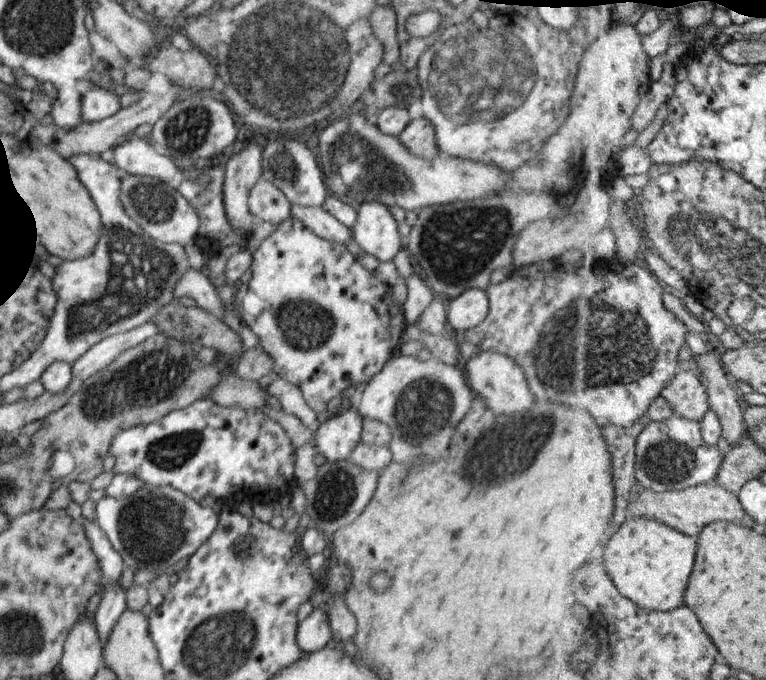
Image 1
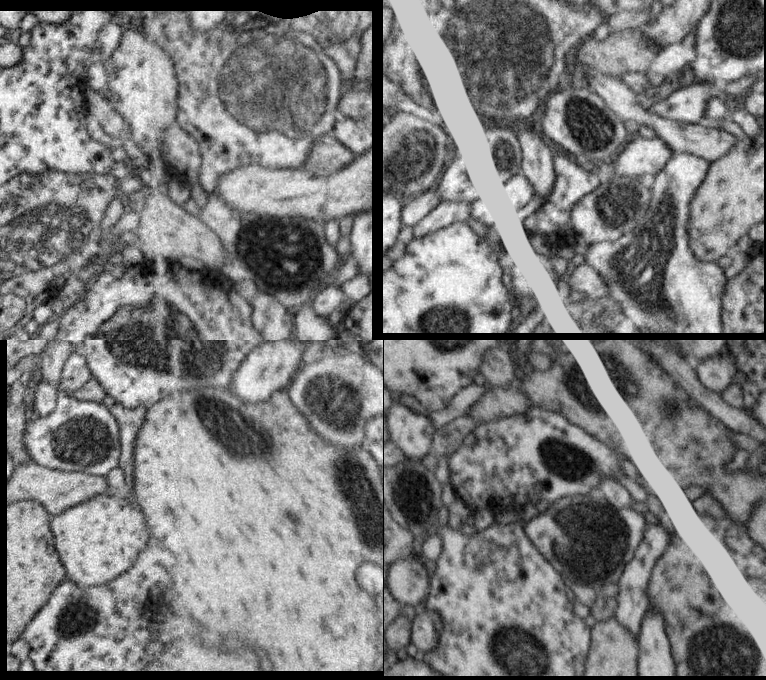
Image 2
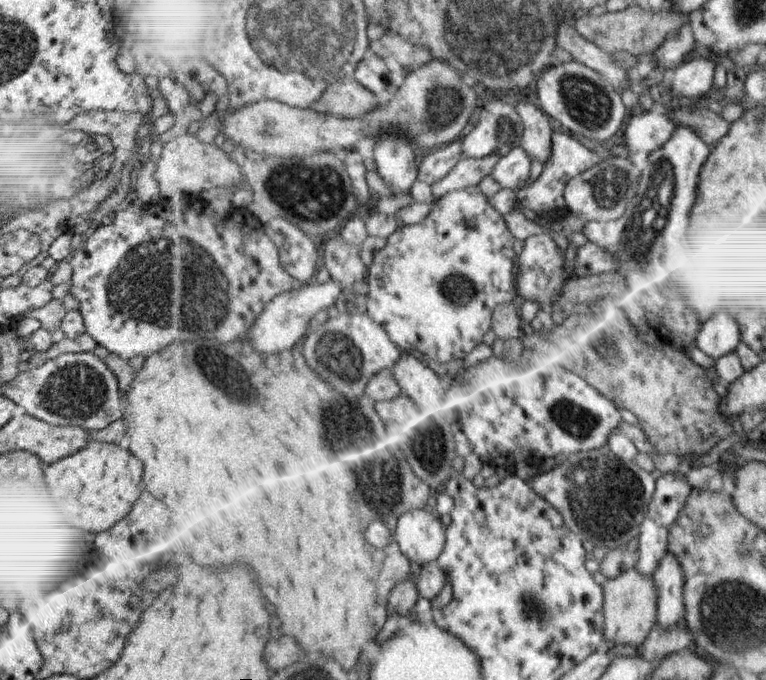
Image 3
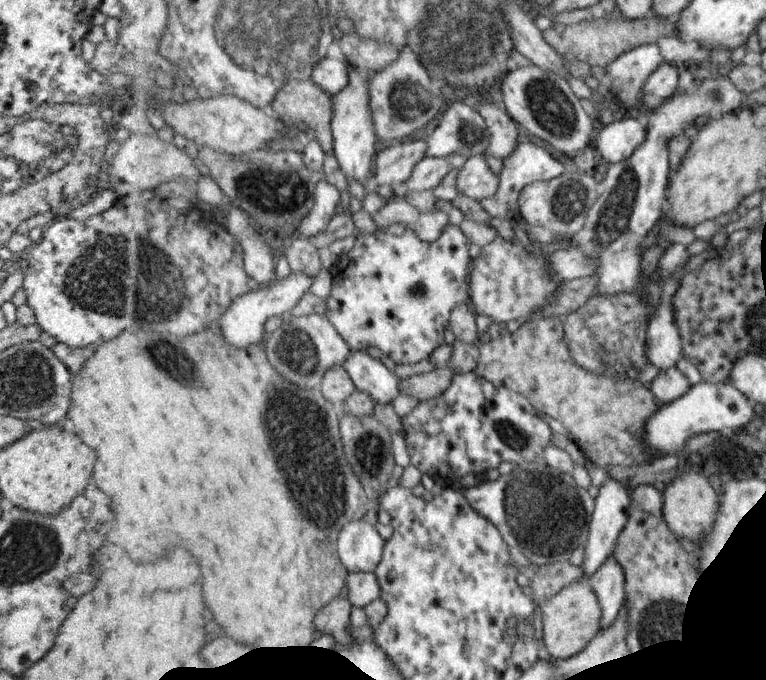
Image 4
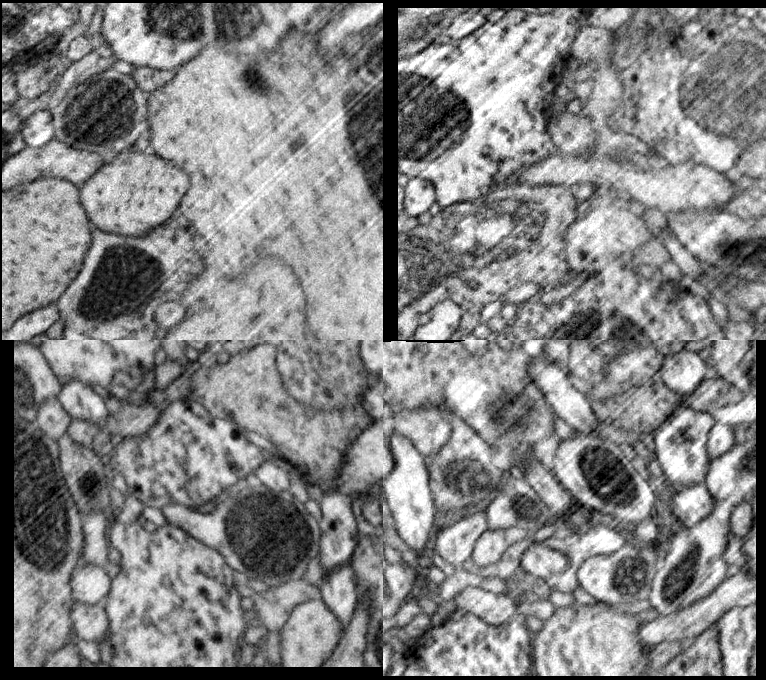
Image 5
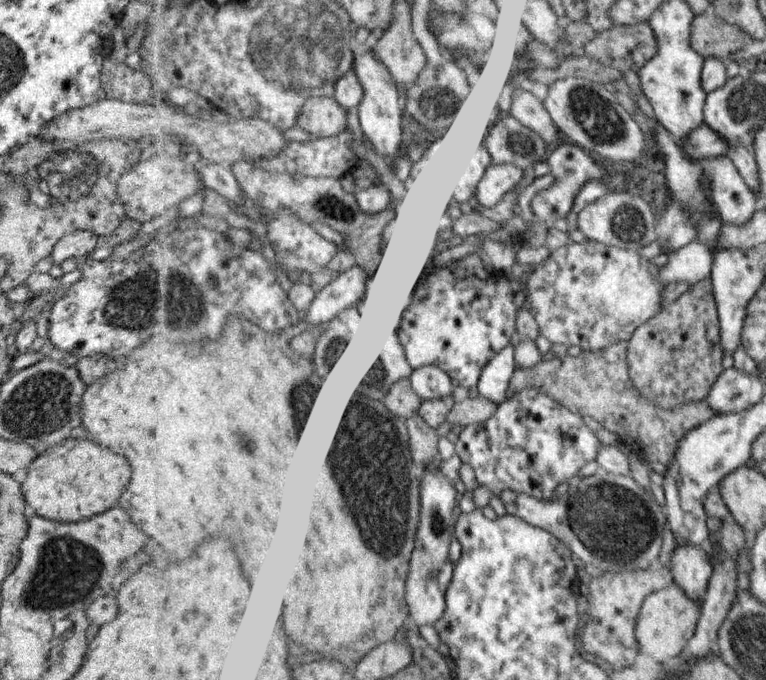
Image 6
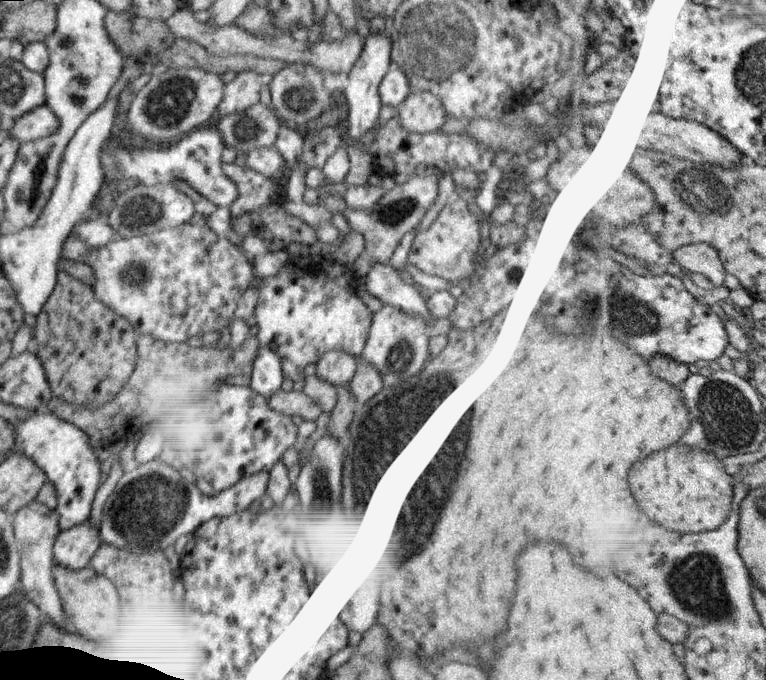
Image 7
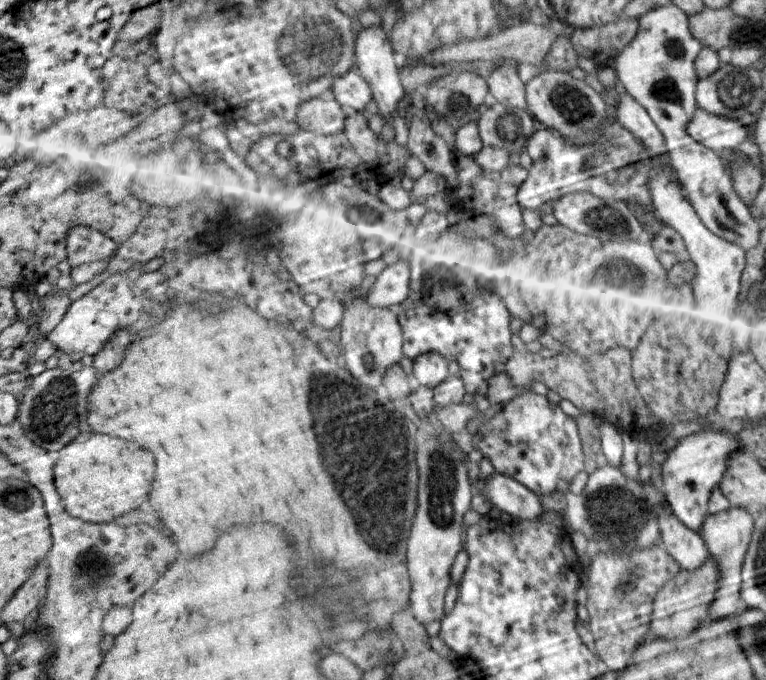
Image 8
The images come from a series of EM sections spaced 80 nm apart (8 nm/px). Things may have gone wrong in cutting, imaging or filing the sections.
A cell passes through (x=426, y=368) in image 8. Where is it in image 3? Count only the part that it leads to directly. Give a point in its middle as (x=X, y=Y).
(x=415, y=379)

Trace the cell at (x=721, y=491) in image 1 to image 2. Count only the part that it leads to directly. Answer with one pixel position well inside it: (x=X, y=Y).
(x=58, y=491)

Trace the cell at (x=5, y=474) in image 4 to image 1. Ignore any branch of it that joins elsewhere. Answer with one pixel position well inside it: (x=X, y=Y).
(x=650, y=563)

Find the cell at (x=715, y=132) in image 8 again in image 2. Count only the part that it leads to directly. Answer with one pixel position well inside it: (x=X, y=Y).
(x=651, y=155)

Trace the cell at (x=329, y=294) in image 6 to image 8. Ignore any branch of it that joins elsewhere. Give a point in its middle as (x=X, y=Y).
(x=393, y=286)

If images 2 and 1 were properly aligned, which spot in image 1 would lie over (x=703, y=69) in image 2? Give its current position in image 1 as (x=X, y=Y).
(x=75, y=63)

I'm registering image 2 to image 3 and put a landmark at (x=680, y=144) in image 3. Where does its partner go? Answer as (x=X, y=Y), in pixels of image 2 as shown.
(x=685, y=163)

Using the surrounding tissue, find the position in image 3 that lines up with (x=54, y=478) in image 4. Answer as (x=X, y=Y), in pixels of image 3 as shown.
(x=106, y=485)

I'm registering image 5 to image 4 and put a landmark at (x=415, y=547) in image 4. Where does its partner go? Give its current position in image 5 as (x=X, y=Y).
(x=139, y=580)

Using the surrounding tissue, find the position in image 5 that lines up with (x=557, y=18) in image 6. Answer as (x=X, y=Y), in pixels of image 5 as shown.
(x=567, y=379)

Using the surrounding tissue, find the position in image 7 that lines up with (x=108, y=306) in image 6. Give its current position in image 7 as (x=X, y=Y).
(x=660, y=320)

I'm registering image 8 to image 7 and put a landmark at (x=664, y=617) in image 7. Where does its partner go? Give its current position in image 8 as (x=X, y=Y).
(x=128, y=608)

